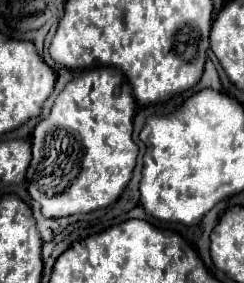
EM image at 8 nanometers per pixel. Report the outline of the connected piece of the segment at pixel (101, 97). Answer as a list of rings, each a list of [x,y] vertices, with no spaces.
[[[98,67],[80,73],[56,97],[50,115],[32,131],[28,191],[42,205],[44,217],[88,213],[114,203],[132,179],[138,145],[132,141],[134,95],[116,69]]]

